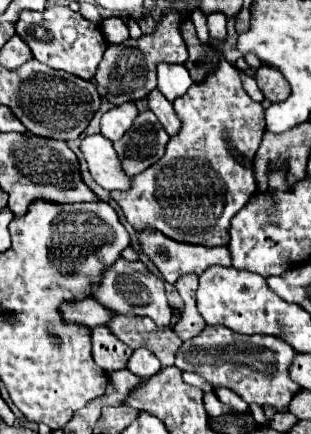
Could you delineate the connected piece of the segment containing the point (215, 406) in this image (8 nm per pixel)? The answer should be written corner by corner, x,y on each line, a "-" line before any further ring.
207,392
203,396
203,400
205,400
205,408
207,408
207,414
209,416
221,416
221,414
233,412
227,404
221,404
221,400
215,396
215,392

